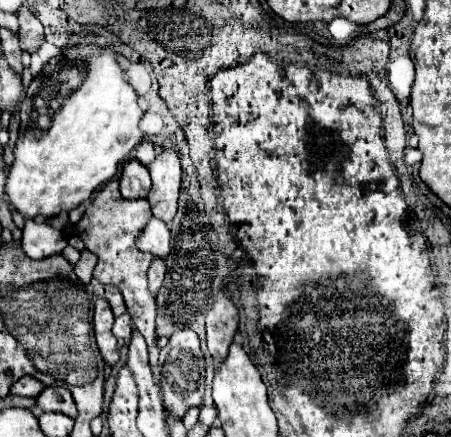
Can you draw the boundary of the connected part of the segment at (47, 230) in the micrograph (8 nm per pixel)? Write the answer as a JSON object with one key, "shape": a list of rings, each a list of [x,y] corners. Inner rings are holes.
{"shape":[[[26,220],[26,226],[22,230],[22,250],[26,252],[28,258],[42,260],[54,254],[60,254],[66,248],[68,240],[64,232],[56,230],[48,222],[36,222],[36,220]]]}

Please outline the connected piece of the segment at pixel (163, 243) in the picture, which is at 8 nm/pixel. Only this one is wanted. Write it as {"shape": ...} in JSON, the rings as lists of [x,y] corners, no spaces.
{"shape":[[[150,218],[142,234],[136,238],[140,252],[150,252],[154,258],[166,258],[170,254],[170,230],[164,222]]]}

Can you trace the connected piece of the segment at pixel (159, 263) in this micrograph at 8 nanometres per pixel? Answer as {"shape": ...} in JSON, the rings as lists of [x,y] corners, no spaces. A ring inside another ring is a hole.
{"shape":[[[154,260],[150,270],[148,270],[148,282],[150,282],[150,292],[152,296],[158,294],[160,286],[162,286],[162,280],[164,280],[164,272],[166,272],[166,266],[164,266],[164,260]]]}

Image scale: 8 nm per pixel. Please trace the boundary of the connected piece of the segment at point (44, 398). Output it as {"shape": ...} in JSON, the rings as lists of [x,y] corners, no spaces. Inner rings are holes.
{"shape":[[[46,386],[36,398],[36,406],[44,412],[62,412],[70,418],[78,416],[74,398],[68,392],[68,388],[64,388],[64,386]]]}

